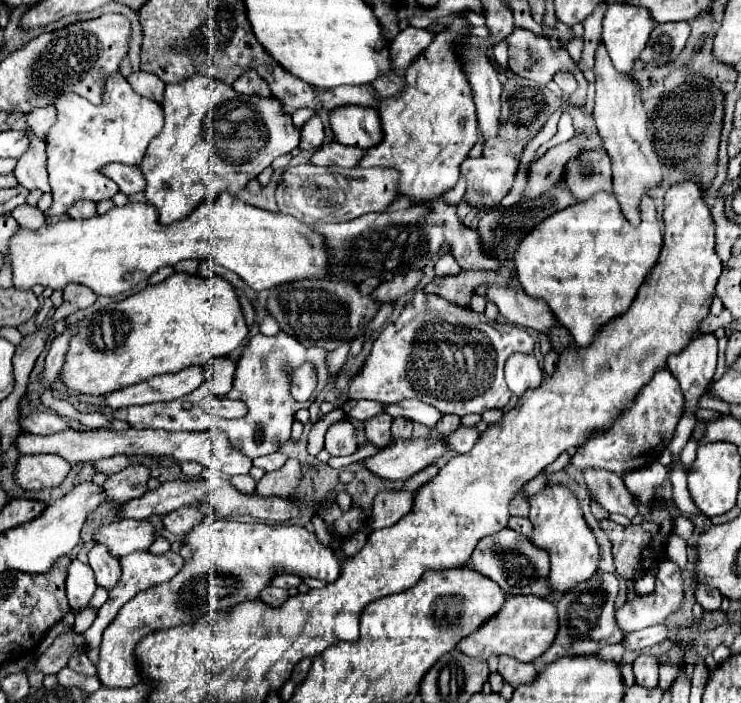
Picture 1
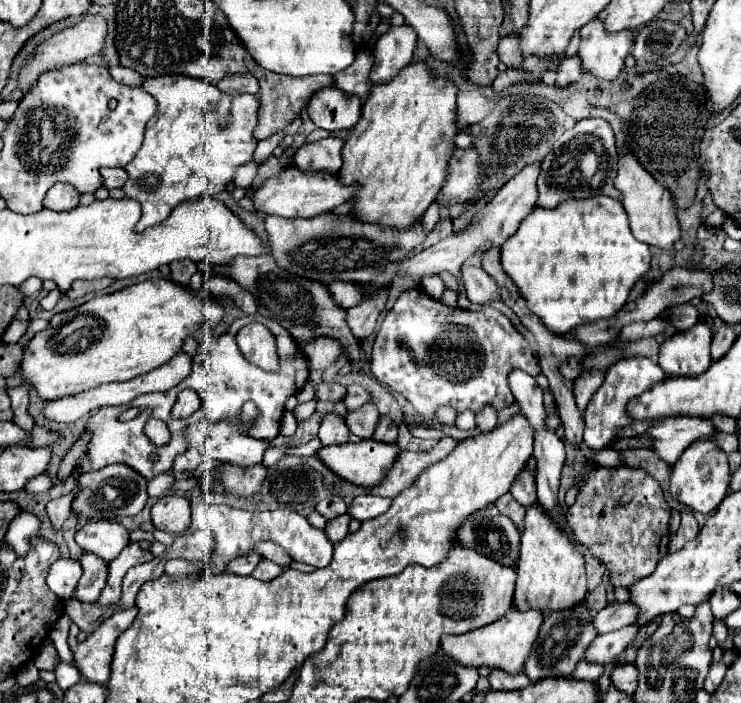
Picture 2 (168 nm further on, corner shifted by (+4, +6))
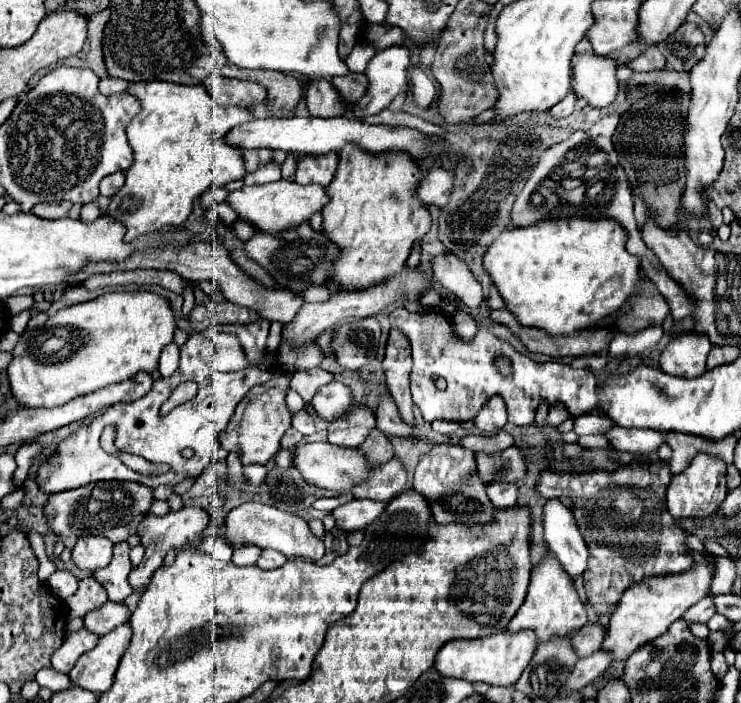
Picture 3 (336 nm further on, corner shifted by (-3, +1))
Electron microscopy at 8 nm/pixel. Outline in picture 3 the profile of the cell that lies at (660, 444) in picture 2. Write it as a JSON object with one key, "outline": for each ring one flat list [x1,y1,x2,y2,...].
{"outline":[[614,426,606,438,614,450,628,454,654,454,666,442,668,432,652,428,622,428]]}

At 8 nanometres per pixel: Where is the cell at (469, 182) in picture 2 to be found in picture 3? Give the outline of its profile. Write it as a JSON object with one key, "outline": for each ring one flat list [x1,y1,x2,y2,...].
{"outline":[[436,164,428,170,426,178,420,182,418,196,424,200,424,204,436,204,444,208,450,202,452,184,454,184,454,172]]}

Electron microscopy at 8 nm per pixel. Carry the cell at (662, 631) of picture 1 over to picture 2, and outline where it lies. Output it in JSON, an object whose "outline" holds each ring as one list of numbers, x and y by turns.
{"outline":[[631,625,631,627,623,627,619,631,611,631,607,635,597,635,595,641,591,641,591,647,587,647,583,659,587,663,599,663,599,665,607,665,607,663,615,661,615,657,621,651,625,651,625,647,633,641,637,631,639,631,639,627]]}

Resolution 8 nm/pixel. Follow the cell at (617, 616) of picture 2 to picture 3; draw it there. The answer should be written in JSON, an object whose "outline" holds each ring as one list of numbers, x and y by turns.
{"outline":[[586,624,584,628,572,634,574,648,580,658,586,658,588,654,600,650,604,638,606,638,606,626,602,624]]}

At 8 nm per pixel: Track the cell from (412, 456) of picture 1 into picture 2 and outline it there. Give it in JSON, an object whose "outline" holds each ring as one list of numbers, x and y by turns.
{"outline":[[367,439,367,441,359,441,359,443,325,445,315,455,321,459,321,463,329,471,333,471,343,481,349,481,357,487,375,487,383,479,387,469,393,465,393,461,397,459,399,449,397,449,395,443,379,443,379,441,373,441,373,439]]}

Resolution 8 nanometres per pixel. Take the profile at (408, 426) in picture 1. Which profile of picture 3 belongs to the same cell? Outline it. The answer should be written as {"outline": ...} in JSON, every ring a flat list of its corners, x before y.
{"outline":[[372,430,370,436,366,438,366,442,360,446,360,450,368,456,368,462,370,462,374,468,386,464,386,462,394,456,392,442,390,442,388,436,384,436,380,430]]}

